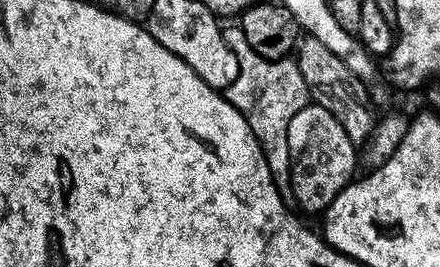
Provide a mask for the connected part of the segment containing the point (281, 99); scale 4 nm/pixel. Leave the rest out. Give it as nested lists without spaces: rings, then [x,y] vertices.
[[[230,25],[223,29],[222,35],[228,48],[232,48],[232,52],[236,56],[238,75],[236,80],[232,80],[232,84],[226,87],[224,97],[242,113],[244,120],[248,120],[248,128],[252,128],[252,132],[256,136],[256,140],[264,152],[264,160],[268,160],[272,180],[278,185],[278,190],[283,196],[289,195],[288,124],[292,124],[292,116],[296,116],[296,112],[300,112],[300,108],[311,105],[310,89],[304,76],[300,76],[297,61],[281,58],[273,62],[252,52],[252,44],[248,44],[248,40],[244,40],[241,25]]]

